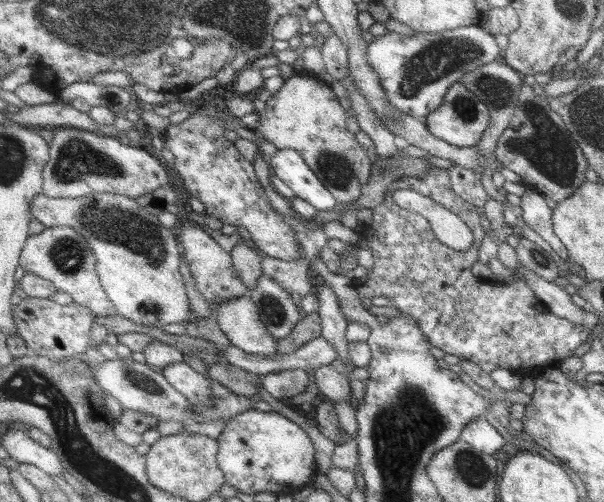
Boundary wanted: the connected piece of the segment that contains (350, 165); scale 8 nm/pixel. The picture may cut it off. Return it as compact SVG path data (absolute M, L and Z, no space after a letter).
M297 72L288 79L280 91L272 95L267 102L267 109L260 114L261 124L254 130L260 139L264 137L279 150L300 151L340 202L355 202L362 198L363 188L371 181L374 161L371 161L369 153L358 140L358 134L347 129L349 115L347 115L347 109L343 107L343 103L339 101L340 98L335 95L335 91L329 85L325 85L323 81L313 79L311 75L315 75L315 73Z

